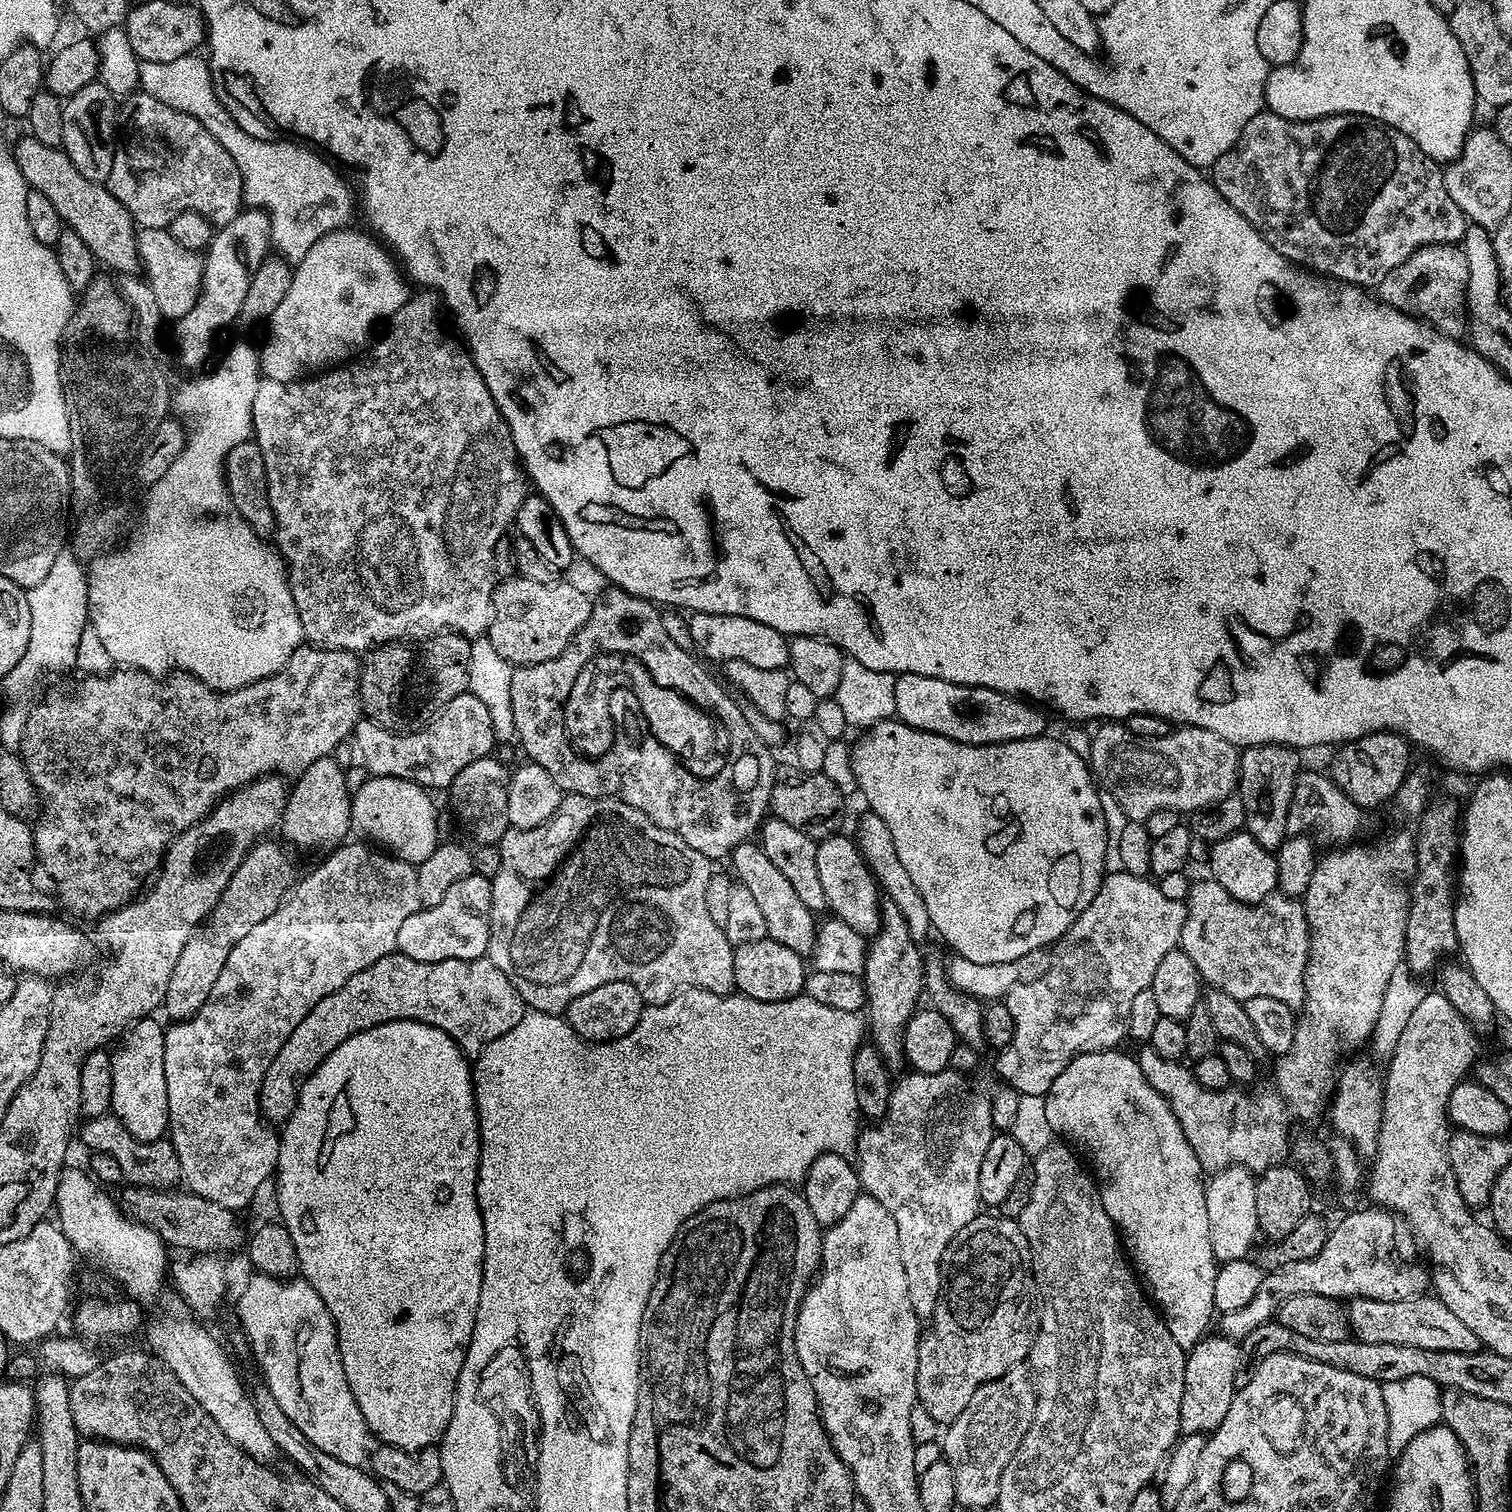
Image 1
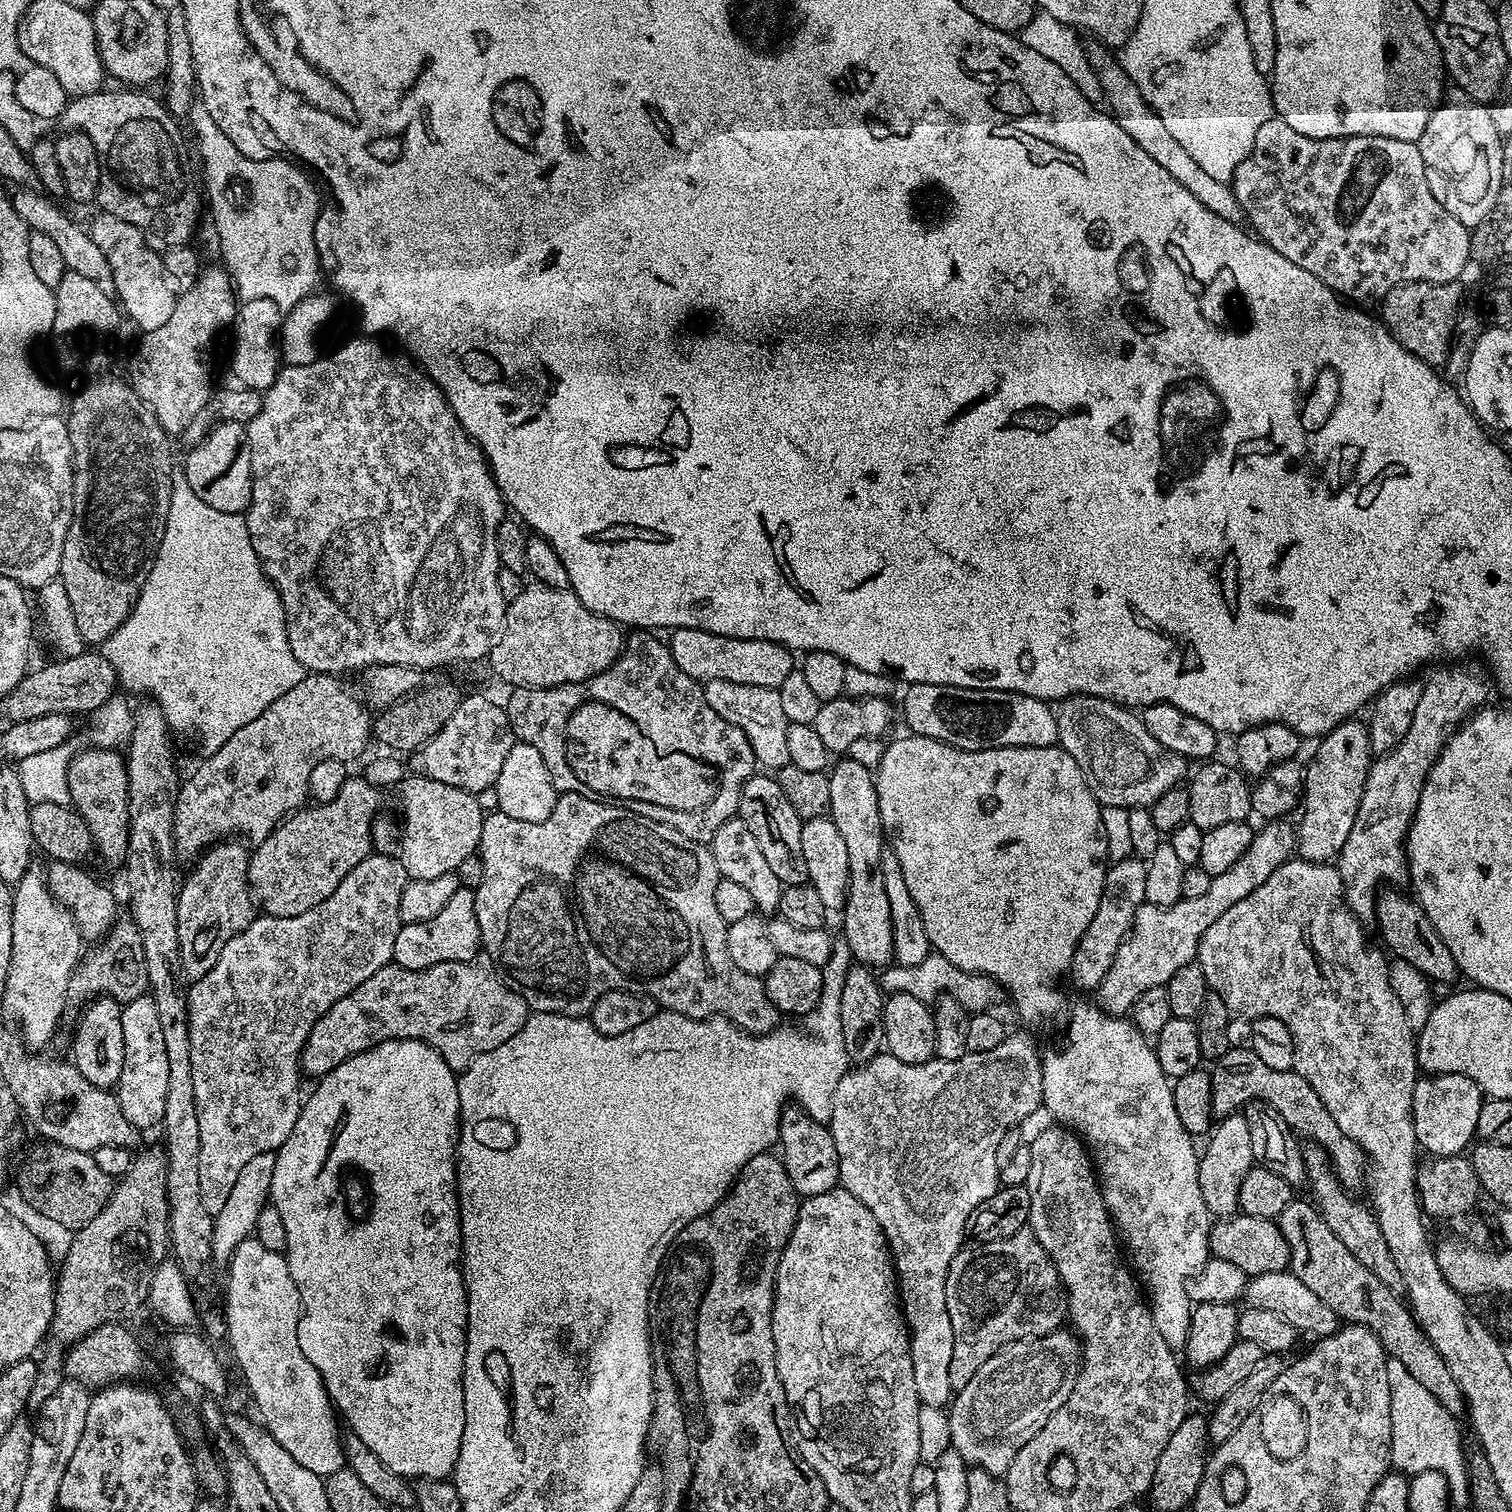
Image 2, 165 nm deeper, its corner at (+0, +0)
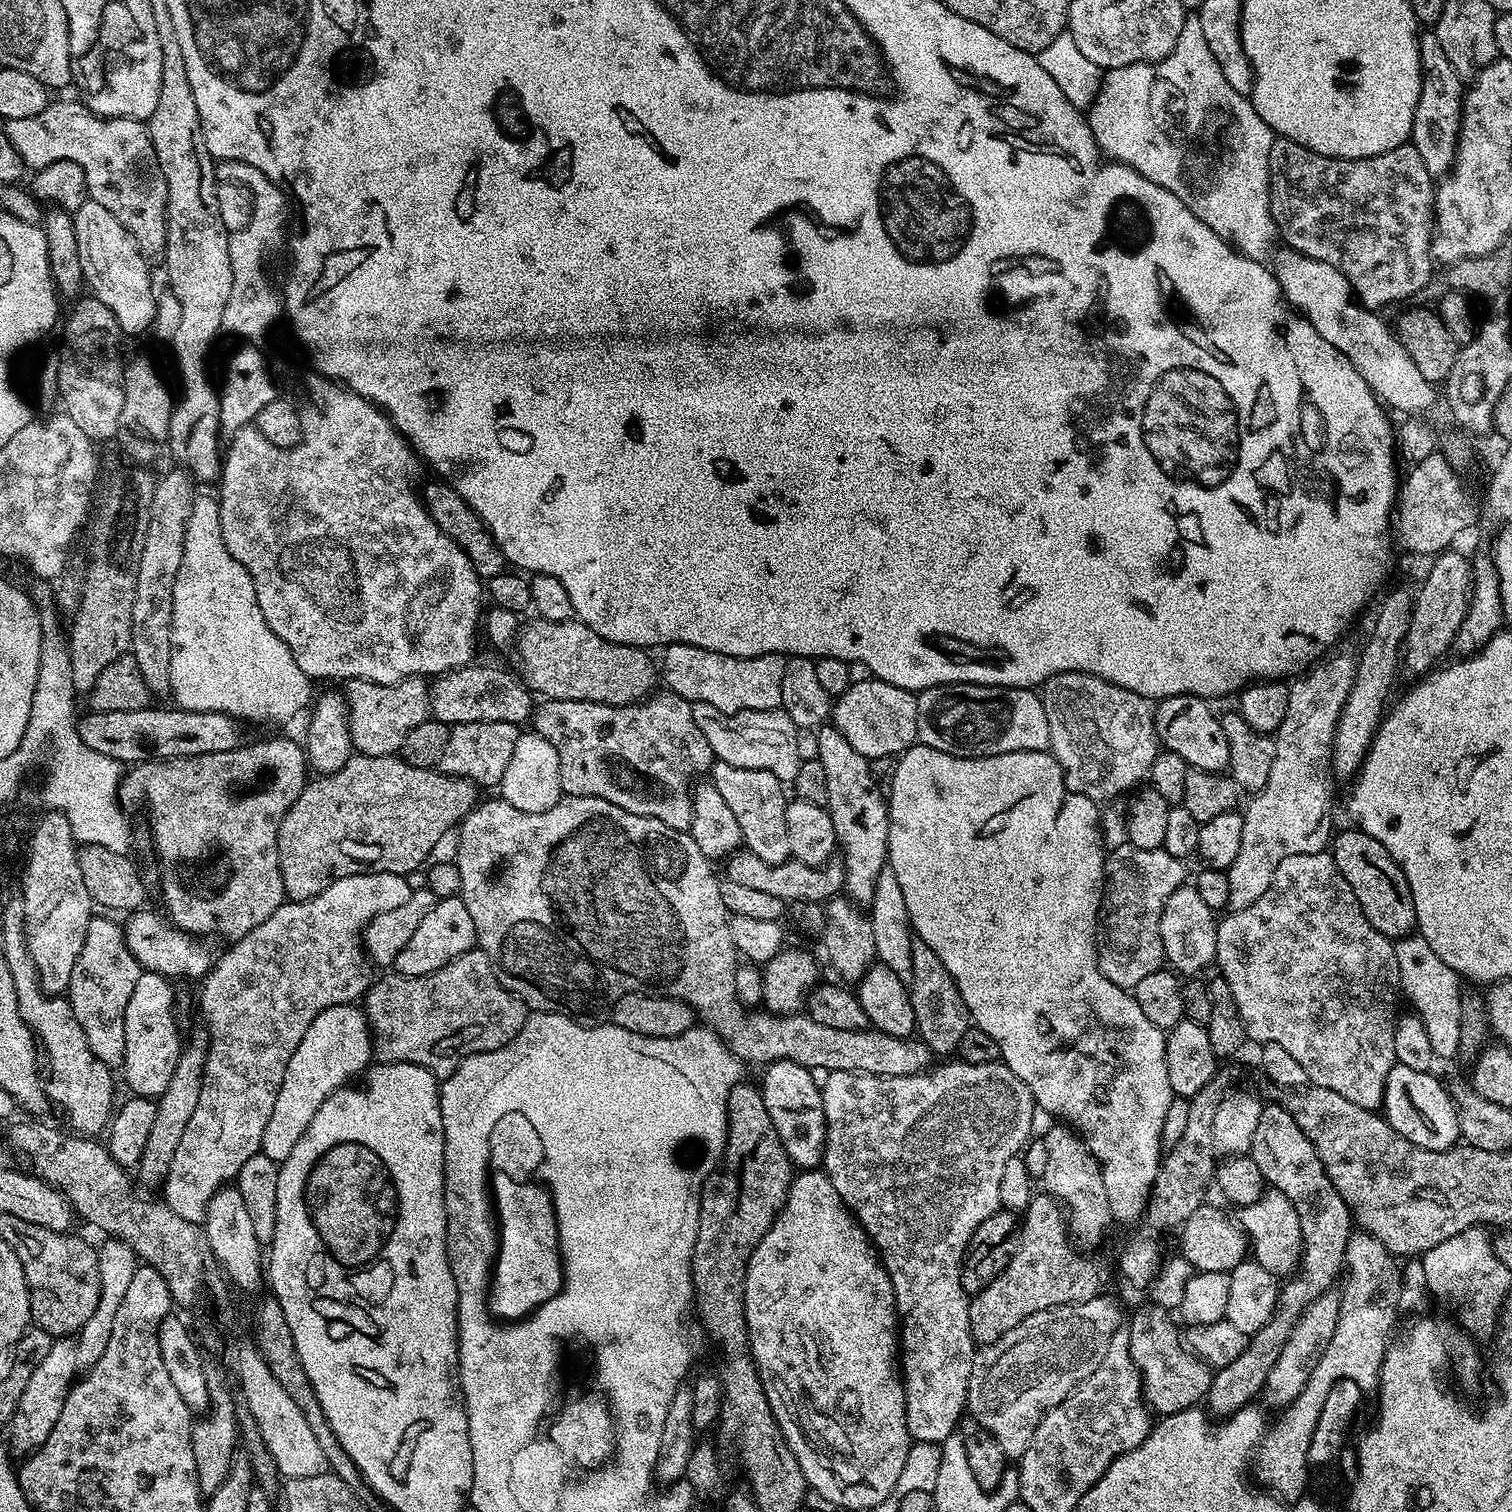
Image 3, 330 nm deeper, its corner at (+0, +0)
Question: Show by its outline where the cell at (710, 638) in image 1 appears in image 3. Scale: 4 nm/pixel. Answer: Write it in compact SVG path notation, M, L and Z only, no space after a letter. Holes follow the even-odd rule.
M670 644L663 649L664 657L658 660L658 668L667 691L682 698L698 702L710 702L714 710L732 716L736 712L770 710L779 708L782 702L782 674L786 659L778 652L765 656L731 656L714 650L702 650L689 644Z

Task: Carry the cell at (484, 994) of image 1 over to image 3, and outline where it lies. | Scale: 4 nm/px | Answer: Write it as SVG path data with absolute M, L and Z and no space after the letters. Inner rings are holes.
M479 946L454 958L454 962L446 962L446 966L430 974L404 976L395 970L389 972L389 976L381 980L380 977L373 979L362 997L364 1016L372 1030L374 1056L382 1064L413 1064L430 1070L437 1078L449 1076L458 1070L467 1056L493 1052L506 1046L506 1042L510 1042L510 1038L522 1030L530 1014L513 992L507 992L500 985L490 958Z

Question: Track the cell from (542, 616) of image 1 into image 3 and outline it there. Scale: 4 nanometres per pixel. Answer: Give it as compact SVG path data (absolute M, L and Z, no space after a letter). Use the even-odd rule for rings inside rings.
M532 618L528 625L519 629L514 641L514 649L520 655L520 672L518 676L527 684L533 693L550 700L581 700L595 704L609 704L610 706L626 706L638 704L657 687L658 668L651 660L649 653L642 648L615 644L590 630L590 626L581 624L579 619L573 618L566 622L550 622Z

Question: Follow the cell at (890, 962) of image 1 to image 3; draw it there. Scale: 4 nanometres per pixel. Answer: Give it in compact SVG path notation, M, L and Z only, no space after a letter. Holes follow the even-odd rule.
M824 726L815 733L815 736L814 756L822 762L822 770L826 770L827 810L834 822L838 852L844 866L843 895L857 906L868 906L874 898L874 886L878 886L878 874L888 862L888 801L882 788L880 792L881 785L877 778L872 775L870 760L854 750L838 729L833 726Z

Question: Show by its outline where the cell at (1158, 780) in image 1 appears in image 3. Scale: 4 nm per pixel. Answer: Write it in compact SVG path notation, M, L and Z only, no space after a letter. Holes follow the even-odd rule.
M1063 672L1057 676L1051 676L1049 680L1044 681L1039 697L1040 701L1044 703L1044 709L1046 710L1046 722L1050 722L1050 751L1062 766L1064 781L1070 791L1088 796L1090 799L1097 802L1103 802L1103 800L1108 800L1104 802L1112 802L1115 801L1112 799L1114 799L1119 792L1124 792L1127 788L1130 788L1129 790L1135 789L1137 785L1147 777L1150 766L1154 762L1158 751L1158 741L1156 738L1154 708L1145 696L1139 696L1130 690L1122 690L1122 686L1114 686L1102 678L1091 676L1085 672Z

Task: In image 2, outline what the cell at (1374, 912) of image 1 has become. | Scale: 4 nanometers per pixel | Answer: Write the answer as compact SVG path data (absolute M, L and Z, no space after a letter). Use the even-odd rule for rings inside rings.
M1464 662L1449 664L1452 664L1449 668L1433 667L1428 680L1423 681L1422 698L1418 698L1406 738L1402 738L1398 746L1389 752L1377 755L1368 767L1362 802L1358 802L1358 818L1354 818L1350 838L1346 838L1346 846L1342 846L1338 857L1344 900L1361 922L1375 917L1376 897L1381 889L1400 886L1403 880L1405 883L1409 879L1408 827L1412 825L1428 771L1456 729L1487 701L1484 700L1488 696L1489 684L1486 676L1484 681L1478 669L1467 668Z

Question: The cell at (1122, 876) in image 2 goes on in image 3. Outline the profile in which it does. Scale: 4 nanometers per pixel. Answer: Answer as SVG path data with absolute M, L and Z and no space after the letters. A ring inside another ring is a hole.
M1130 843L1111 849L1104 865L1104 899L1096 930L1098 966L1114 986L1131 990L1142 978L1161 971L1166 957L1160 937L1160 919L1166 898L1185 887L1185 861L1174 858L1163 847L1140 850Z

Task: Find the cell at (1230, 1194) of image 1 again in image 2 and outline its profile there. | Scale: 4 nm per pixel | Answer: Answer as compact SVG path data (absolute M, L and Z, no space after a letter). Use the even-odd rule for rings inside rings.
M1243 1114L1223 1117L1213 1127L1207 1137L1208 1145L1199 1153L1198 1186L1202 1190L1202 1202L1206 1202L1206 1210L1213 1217L1227 1218L1237 1215L1240 1203L1238 1190L1242 1186L1242 1178L1254 1166L1252 1143L1250 1142L1250 1126Z

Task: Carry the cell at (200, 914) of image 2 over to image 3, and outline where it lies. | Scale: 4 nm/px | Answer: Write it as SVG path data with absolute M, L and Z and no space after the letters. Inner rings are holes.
M260 740L257 744L247 744L214 754L183 756L173 760L146 760L143 764L129 767L120 782L121 801L136 800L140 792L144 792L144 800L148 803L148 824L152 827L152 844L156 847L157 858L160 859L160 892L168 906L167 915L176 927L192 933L197 938L221 936L222 939L228 940L227 942L238 941L250 930L262 926L262 922L266 922L266 918L270 918L270 914L274 914L274 910L278 910L278 906L286 900L282 886L282 870L278 862L278 830L282 826L282 818L286 818L286 810L290 810L298 794L302 794L310 769L303 747L297 741L295 744L292 740Z

